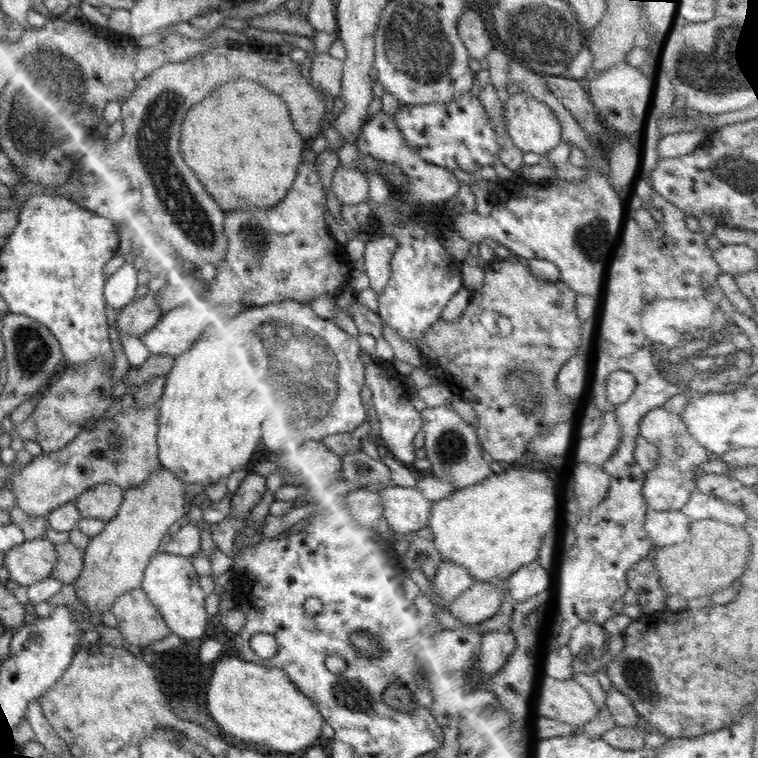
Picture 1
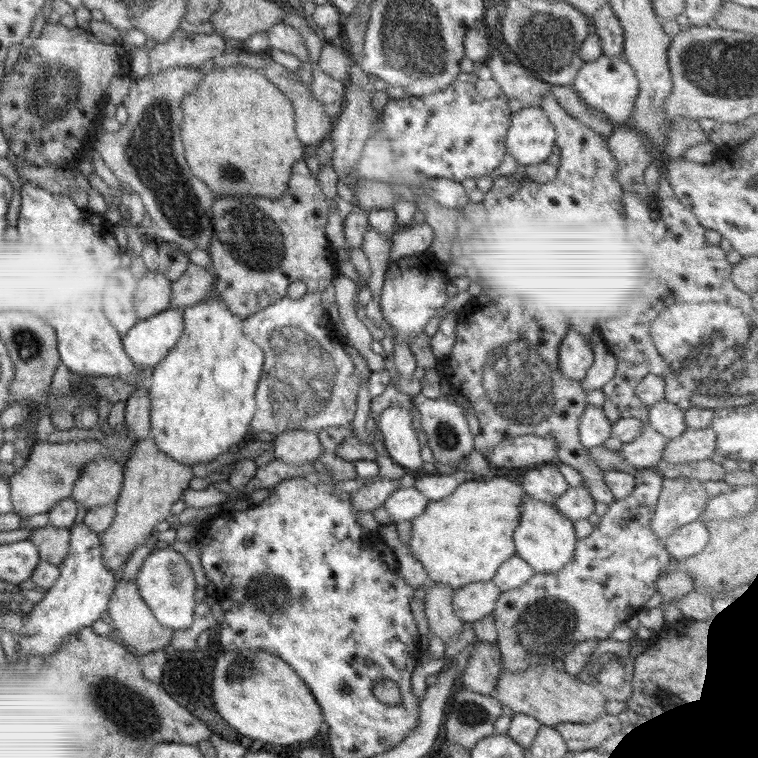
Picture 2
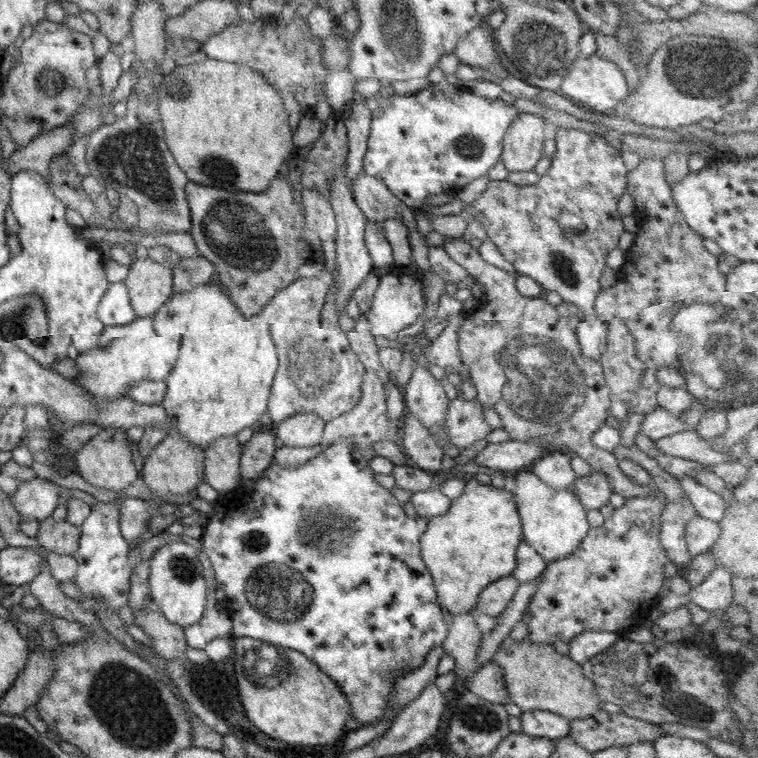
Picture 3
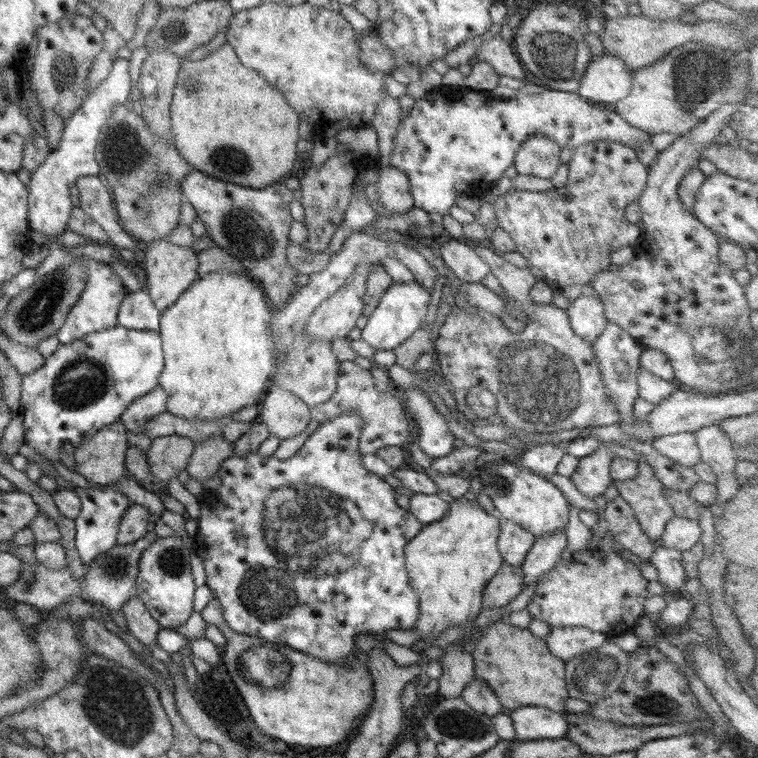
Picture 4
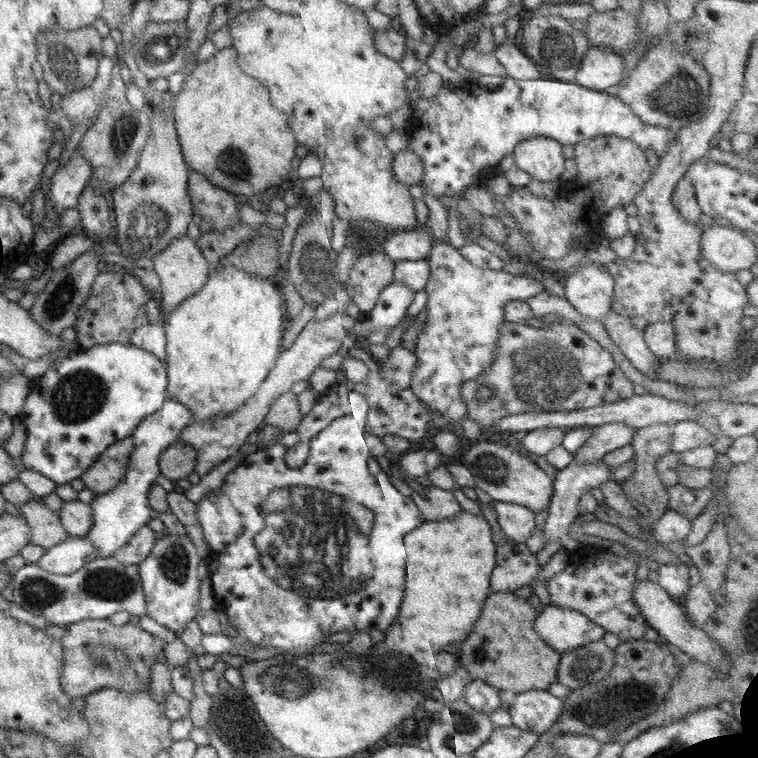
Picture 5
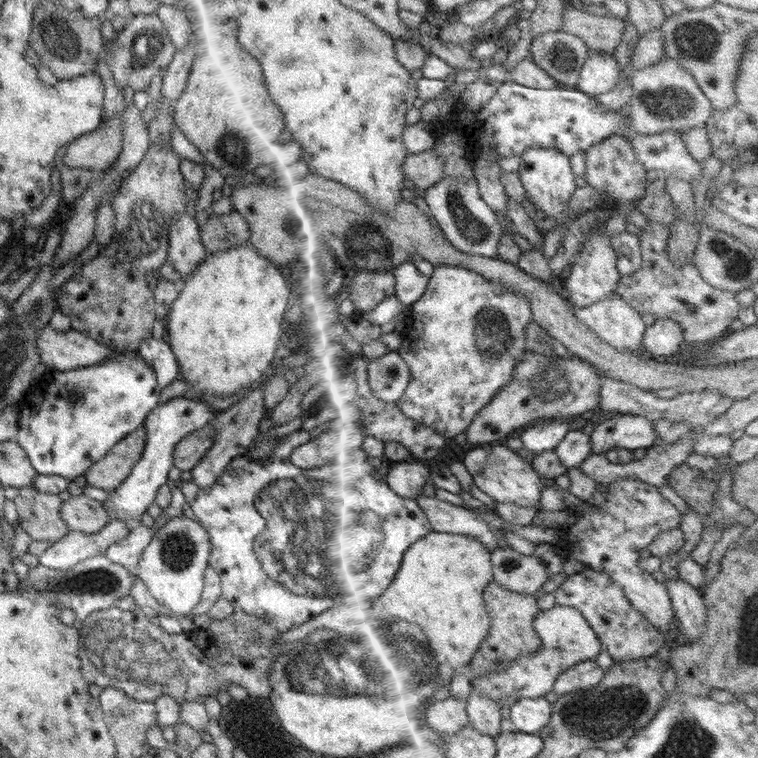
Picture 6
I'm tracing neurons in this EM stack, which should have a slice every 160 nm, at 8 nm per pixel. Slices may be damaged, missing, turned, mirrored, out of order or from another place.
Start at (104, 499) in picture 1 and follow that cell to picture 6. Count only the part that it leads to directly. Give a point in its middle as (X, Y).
(107, 474)

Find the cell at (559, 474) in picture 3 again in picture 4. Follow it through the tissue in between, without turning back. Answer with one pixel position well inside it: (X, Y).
(541, 460)

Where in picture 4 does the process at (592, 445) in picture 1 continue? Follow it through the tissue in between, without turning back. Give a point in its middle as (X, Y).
(683, 448)

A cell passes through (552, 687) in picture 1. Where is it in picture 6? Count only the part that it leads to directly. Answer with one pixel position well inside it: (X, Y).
(512, 636)

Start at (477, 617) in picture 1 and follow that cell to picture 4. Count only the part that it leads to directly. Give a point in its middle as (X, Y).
(508, 583)

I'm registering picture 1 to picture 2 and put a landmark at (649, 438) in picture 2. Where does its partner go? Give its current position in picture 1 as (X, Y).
(628, 430)

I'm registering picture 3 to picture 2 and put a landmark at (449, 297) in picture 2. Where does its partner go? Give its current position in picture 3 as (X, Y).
(437, 298)

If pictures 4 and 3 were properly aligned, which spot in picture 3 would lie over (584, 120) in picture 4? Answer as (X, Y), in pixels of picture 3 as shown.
(572, 121)

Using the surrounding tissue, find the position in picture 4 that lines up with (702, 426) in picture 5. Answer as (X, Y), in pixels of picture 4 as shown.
(704, 438)

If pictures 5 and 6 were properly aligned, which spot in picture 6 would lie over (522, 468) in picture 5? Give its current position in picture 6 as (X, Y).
(522, 473)

